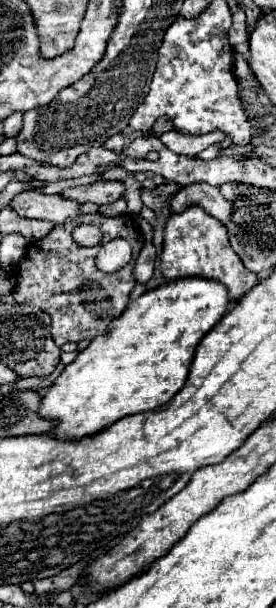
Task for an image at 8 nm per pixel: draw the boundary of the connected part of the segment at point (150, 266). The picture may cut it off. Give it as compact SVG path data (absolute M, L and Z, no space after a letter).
M152 244L144 246L140 250L140 256L136 258L136 266L134 266L134 276L138 282L148 282L152 278L154 272L154 260L156 260L156 250Z

